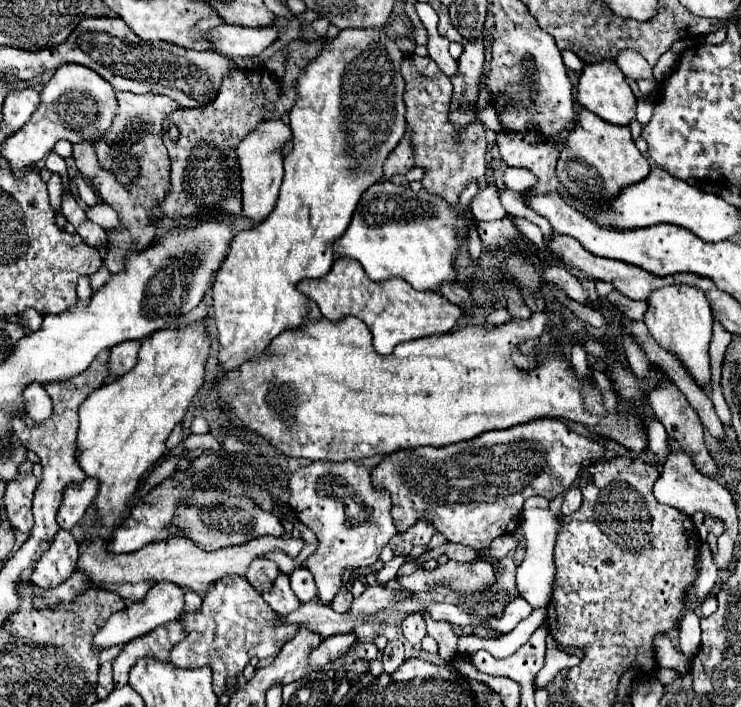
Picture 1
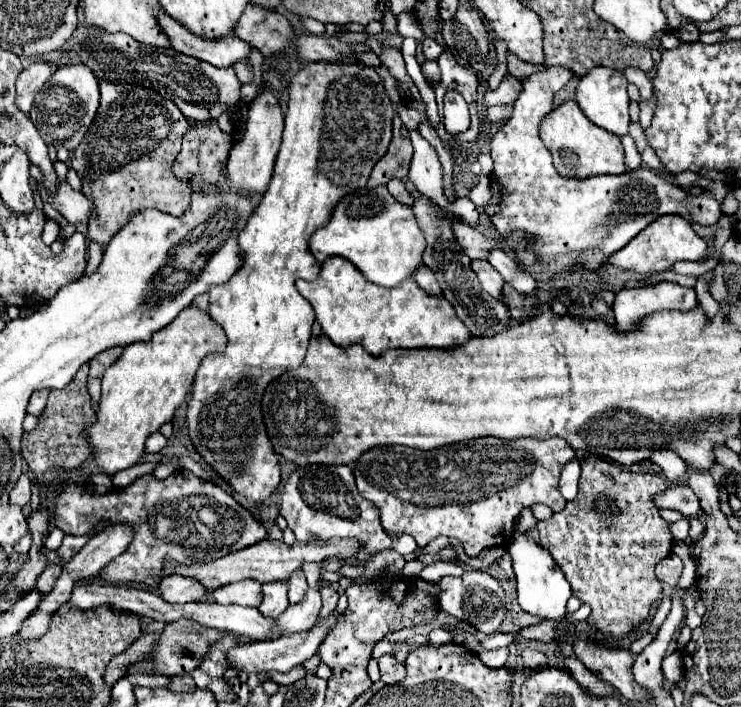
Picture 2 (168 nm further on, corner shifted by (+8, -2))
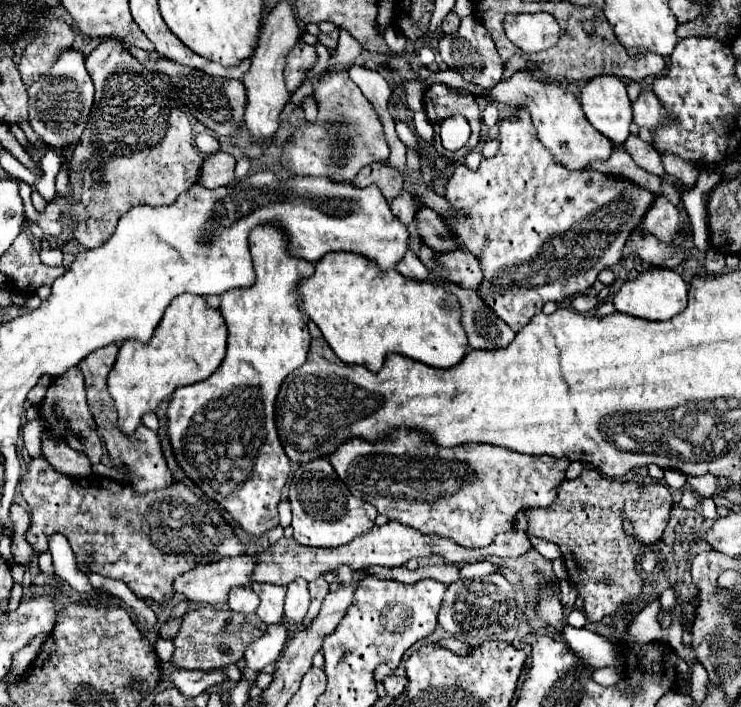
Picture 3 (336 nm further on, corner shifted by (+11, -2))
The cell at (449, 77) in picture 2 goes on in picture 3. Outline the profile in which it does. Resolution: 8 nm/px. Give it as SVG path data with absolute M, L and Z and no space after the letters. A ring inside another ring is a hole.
M432 84L430 90L426 90L426 98L424 98L424 108L426 108L426 114L428 114L428 120L432 122L434 126L434 136L438 134L438 126L444 118L452 116L452 114L462 114L468 118L470 126L472 126L472 136L470 136L470 142L456 150L456 152L448 152L444 150L442 156L458 162L462 160L476 144L478 144L478 138L480 138L480 110L478 110L478 104L476 104L476 98L466 94L458 94L454 92L450 86L446 84Z

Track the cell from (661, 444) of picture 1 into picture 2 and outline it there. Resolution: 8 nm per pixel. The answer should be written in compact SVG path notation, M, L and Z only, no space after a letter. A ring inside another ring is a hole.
M657 450L653 452L651 460L663 468L663 474L671 484L679 484L687 474L687 464L671 450Z

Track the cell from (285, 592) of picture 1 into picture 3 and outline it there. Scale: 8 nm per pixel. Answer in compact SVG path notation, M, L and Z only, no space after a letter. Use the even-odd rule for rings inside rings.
M252 584L252 590L260 596L260 606L256 610L256 616L264 624L278 624L282 622L282 606L284 606L284 594L286 586L274 586L274 584Z

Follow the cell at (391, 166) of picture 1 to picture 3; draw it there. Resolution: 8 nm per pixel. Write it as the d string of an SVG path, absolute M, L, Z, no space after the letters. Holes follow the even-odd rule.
M372 164L372 166L366 166L364 170L360 170L360 174L352 180L352 184L358 188L376 184L382 190L384 198L392 200L402 190L402 176L390 164Z

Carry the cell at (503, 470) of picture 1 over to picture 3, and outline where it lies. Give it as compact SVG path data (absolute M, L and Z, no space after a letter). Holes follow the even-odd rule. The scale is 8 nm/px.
M394 430L392 436L380 442L366 442L360 438L346 440L334 454L330 454L330 462L348 490L356 498L374 504L378 514L386 514L394 522L420 530L420 534L452 538L460 546L468 548L484 548L492 544L498 534L512 530L518 510L550 506L556 500L558 486L566 480L564 472L570 464L570 460L556 460L546 454L520 454L492 444L462 444L456 448L442 448L414 430Z

